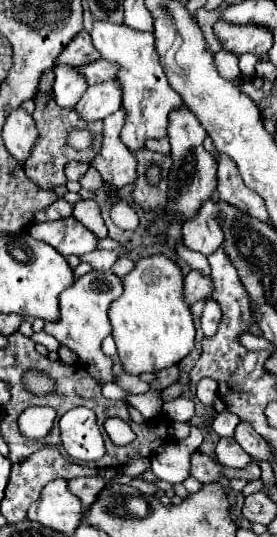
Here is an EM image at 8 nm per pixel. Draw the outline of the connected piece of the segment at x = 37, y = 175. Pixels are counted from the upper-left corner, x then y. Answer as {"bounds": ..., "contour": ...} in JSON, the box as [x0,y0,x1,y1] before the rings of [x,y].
{"bounds":[24,93,102,191],"contour":[[[52,93],[48,95],[36,95],[36,111],[34,111],[34,121],[36,121],[36,129],[38,129],[38,139],[36,145],[32,147],[32,153],[28,157],[28,161],[24,163],[24,171],[26,175],[40,187],[52,191],[54,185],[66,185],[66,175],[64,175],[64,165],[72,159],[80,159],[80,161],[90,161],[92,155],[96,155],[98,149],[90,147],[88,151],[76,151],[74,147],[68,145],[68,133],[72,129],[88,129],[90,133],[98,133],[102,131],[100,123],[84,123],[74,109],[58,109],[54,105]]]}

